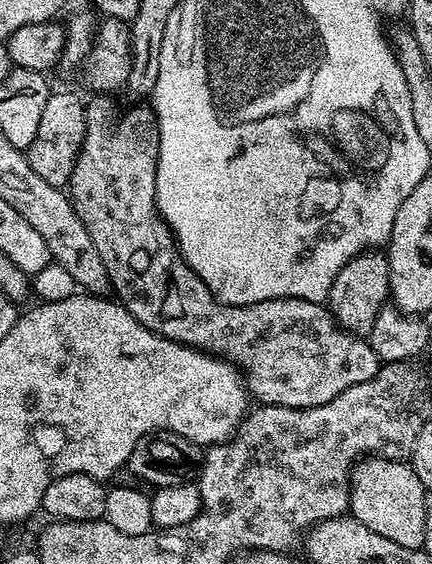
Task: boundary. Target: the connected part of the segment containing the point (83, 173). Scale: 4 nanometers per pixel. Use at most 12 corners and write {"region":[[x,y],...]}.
{"region":[[98,96],[68,197],[144,328],[263,406],[372,380],[323,303],[226,306],[156,204],[153,109]]}

